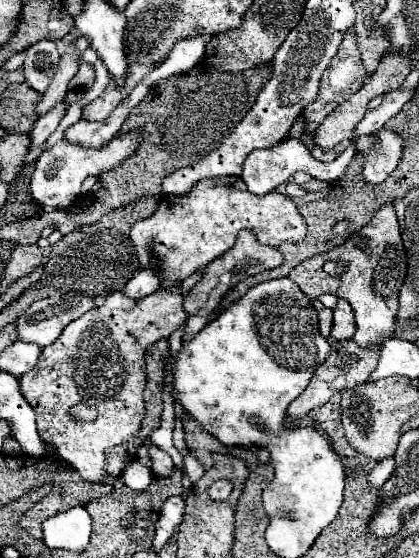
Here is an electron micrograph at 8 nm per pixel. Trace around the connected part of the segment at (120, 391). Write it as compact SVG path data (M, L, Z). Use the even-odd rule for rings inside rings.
M156 290L154 294L136 302L126 298L122 292L110 294L106 296L104 304L70 322L54 344L42 348L35 368L19 379L22 396L36 412L40 438L46 444L52 444L60 458L78 470L84 480L110 484L114 488L122 486L120 476L106 472L106 450L140 434L142 418L146 414L142 398L146 390L146 348L158 340L168 340L176 328L186 324L186 320L188 314L182 308L182 294L176 290ZM86 406L96 410L96 418L92 422L86 422Z

